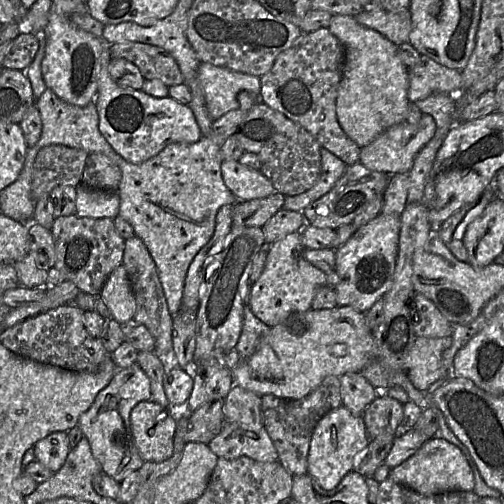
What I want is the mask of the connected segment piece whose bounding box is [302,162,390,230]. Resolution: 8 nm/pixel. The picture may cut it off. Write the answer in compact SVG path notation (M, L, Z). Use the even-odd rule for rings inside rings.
M360 162L347 166L332 189L302 211L306 225L336 230L342 225L352 223L354 218L362 213L373 200L383 197L389 178L390 175L368 169Z

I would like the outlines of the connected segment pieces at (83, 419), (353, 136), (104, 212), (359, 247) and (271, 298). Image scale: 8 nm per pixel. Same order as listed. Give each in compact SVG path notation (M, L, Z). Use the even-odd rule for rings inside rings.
M132 364L117 369L110 383L97 394L90 408L79 417L78 426L89 441L93 457L101 465L103 472L118 482L129 473L139 470L144 463L132 435L130 413L137 403L151 398L148 376L139 365Z
M333 16L328 30L339 40L345 51L343 74L336 99L337 119L344 133L362 149L388 128L404 121L410 102L407 97L408 69L398 56L395 44L378 32L360 25L354 17Z
M85 185L76 187L76 213L79 217L116 218L120 198L116 192L91 189Z
M380 213L358 228L336 252L336 272L339 282L335 287L338 306L351 306L366 313L377 300L391 289L398 255L400 216Z
M301 232L290 233L274 242L261 276L250 288L250 308L269 327L284 323L294 312L310 310L317 291L327 285L326 274L305 259L305 249Z

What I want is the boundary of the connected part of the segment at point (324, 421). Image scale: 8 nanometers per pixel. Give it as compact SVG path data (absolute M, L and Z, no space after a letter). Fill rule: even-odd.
M340 406L324 415L317 423L307 457L307 473L325 490L332 490L354 468L355 457L369 443L362 415Z

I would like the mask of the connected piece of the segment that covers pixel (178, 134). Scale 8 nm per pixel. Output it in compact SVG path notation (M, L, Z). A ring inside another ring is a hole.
M104 42L99 71L97 107L98 128L110 146L125 160L140 164L161 152L171 143L195 143L203 136L195 115L186 104L170 96L157 98L143 90L118 87L108 73L112 59L108 44Z

